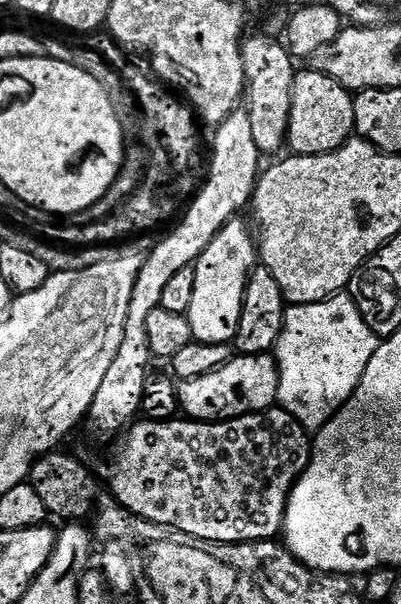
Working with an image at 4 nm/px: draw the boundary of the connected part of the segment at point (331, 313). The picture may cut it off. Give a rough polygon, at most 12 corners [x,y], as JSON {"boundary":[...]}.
{"boundary":[[351,294],[289,306],[279,406],[319,432],[381,336]]}

